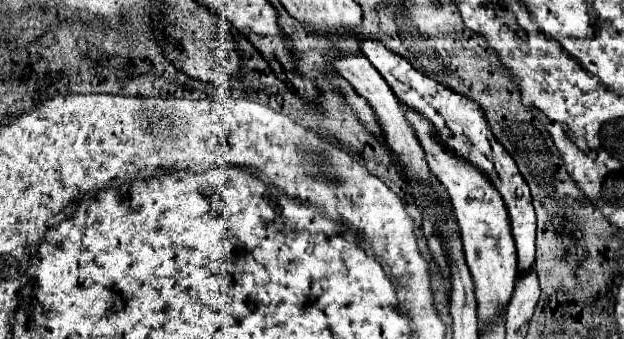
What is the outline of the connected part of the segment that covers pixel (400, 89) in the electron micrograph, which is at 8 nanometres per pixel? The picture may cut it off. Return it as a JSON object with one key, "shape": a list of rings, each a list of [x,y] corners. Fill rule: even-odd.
{"shape":[[[361,40],[359,48],[361,48],[363,56],[367,56],[369,62],[387,80],[387,84],[391,86],[391,90],[395,92],[395,96],[399,96],[399,100],[403,104],[407,102],[417,112],[423,112],[423,116],[427,116],[435,124],[435,128],[439,128],[439,136],[443,136],[443,140],[447,140],[447,144],[451,144],[451,148],[455,148],[455,152],[459,152],[459,156],[467,156],[467,160],[471,160],[479,170],[483,170],[489,176],[489,180],[493,180],[493,184],[499,188],[499,192],[505,200],[505,206],[507,206],[507,212],[511,218],[511,228],[513,228],[517,256],[519,256],[519,264],[517,264],[519,272],[527,272],[529,268],[533,268],[533,262],[535,262],[535,212],[533,212],[533,204],[531,204],[529,186],[523,180],[523,176],[519,174],[515,160],[495,140],[479,104],[453,92],[451,88],[439,84],[437,80],[421,74],[403,56],[385,48],[377,40]]]}

